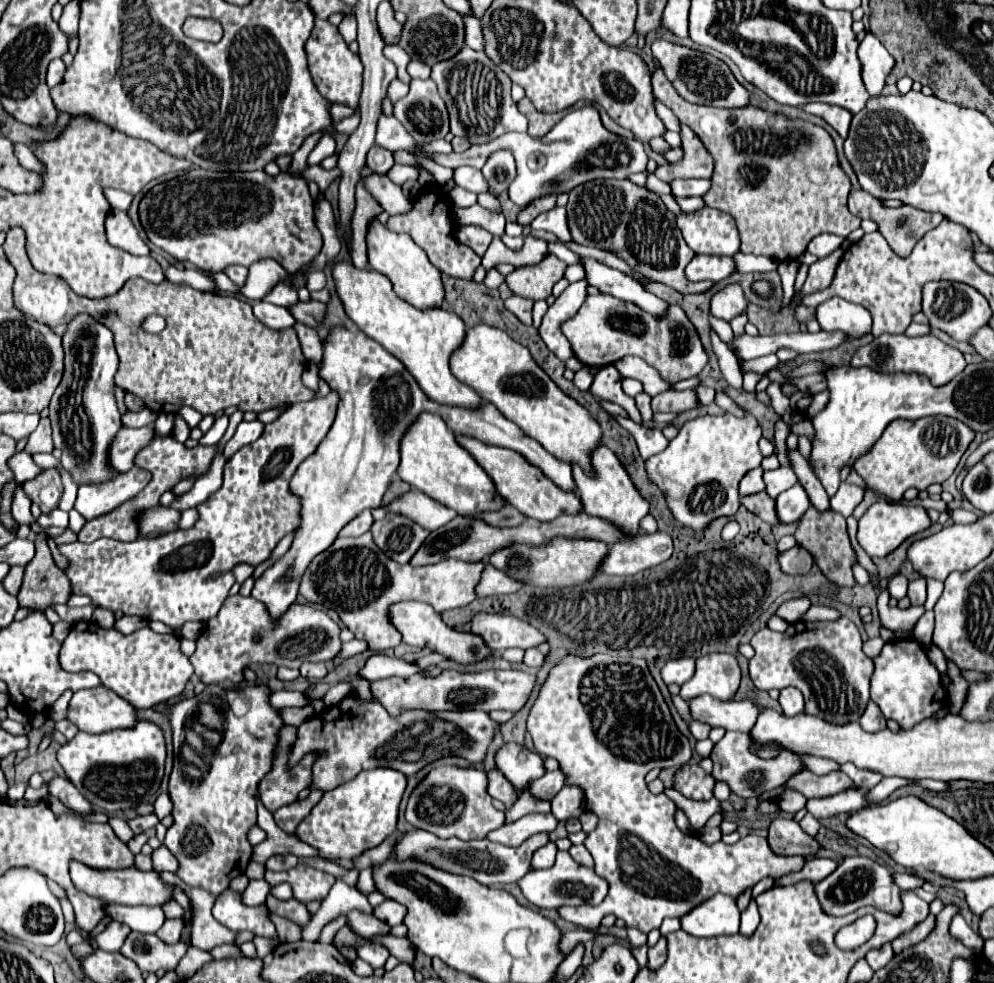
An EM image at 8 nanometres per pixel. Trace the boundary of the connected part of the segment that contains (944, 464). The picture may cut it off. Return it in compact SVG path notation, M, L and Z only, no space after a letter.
M927 416L915 422L893 420L885 428L881 440L877 440L877 446L857 460L855 472L863 476L873 490L899 500L907 488L927 490L931 484L943 484L955 472L973 438L975 432L969 426L949 416Z

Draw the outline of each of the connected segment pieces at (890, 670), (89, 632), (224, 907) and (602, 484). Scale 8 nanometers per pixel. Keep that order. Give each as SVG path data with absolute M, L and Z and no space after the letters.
M915 640L887 642L873 662L875 672L871 676L871 700L881 708L885 718L897 720L901 728L913 728L913 724L947 706L947 692L941 686L941 674L933 668L927 654Z
M77 622L71 626L67 640L61 646L59 662L67 672L93 672L101 678L105 688L121 694L135 708L151 708L169 698L181 696L193 666L181 652L179 636L155 634L149 628L141 628L135 634L121 634L119 630L105 630L95 622Z
M225 890L223 894L219 894L219 898L213 906L215 920L233 932L251 930L257 936L269 938L269 940L273 940L273 944L279 944L277 930L267 916L267 906L249 908L239 900L241 900L241 896L233 890Z
M597 446L591 452L591 468L595 470L595 476L585 476L585 470L579 464L573 464L573 470L575 470L573 478L579 488L579 498L581 498L583 510L591 516L601 516L601 518L621 526L621 530L625 530L629 534L635 534L641 518L649 512L649 502L637 492L637 488L633 488L633 482L629 480L625 468L621 466L617 456L609 448Z

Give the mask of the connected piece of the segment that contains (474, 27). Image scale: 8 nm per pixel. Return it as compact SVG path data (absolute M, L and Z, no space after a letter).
M465 16L465 44L473 50L485 50L485 44L483 44L483 30L481 30L481 24L477 18L473 16Z

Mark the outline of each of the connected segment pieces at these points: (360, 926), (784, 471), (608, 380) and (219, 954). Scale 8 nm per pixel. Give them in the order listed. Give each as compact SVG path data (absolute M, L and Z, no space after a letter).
M351 910L347 914L347 920L349 920L351 930L359 936L371 938L377 934L389 934L389 926L381 924L381 920L377 920L373 914L365 914L361 910Z
M781 466L781 468L777 468L777 470L765 472L763 478L765 478L767 494L769 494L771 498L777 498L781 492L785 492L785 490L789 490L791 486L797 484L795 472L793 472L791 468L787 468L787 466Z
M605 366L599 370L599 374L595 374L593 384L591 384L591 394L601 398L601 400L609 400L619 404L621 408L625 408L625 412L629 414L629 418L637 424L641 424L641 414L635 406L635 400L629 398L623 390L621 390L621 374L617 372L615 366Z
M223 944L223 946L217 946L211 950L213 958L215 960L221 960L221 958L245 958L245 954L239 950L239 946L231 946L231 944Z

